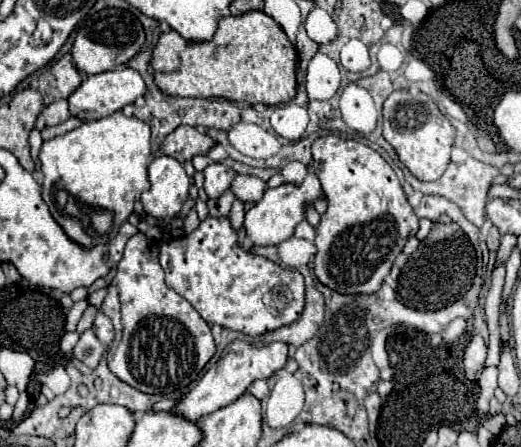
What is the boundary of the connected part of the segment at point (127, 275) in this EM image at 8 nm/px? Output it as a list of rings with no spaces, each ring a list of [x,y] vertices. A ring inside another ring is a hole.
[[[141,232],[125,246],[125,256],[113,278],[121,300],[123,334],[107,366],[119,380],[145,394],[179,396],[197,380],[203,366],[215,354],[215,342],[209,324],[197,310],[183,296],[167,288],[157,248],[159,244]]]

